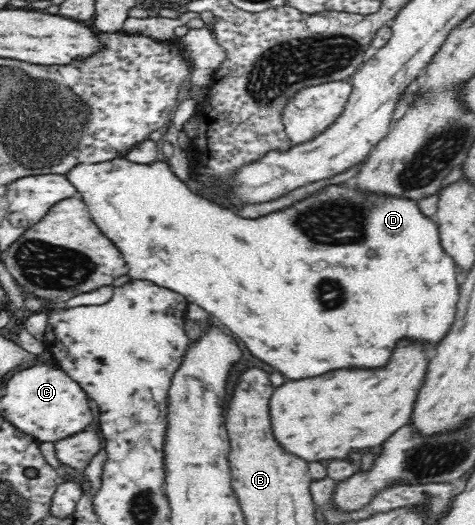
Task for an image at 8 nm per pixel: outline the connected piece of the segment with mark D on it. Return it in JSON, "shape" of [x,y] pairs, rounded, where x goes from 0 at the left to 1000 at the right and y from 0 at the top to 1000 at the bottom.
{"shape":[[[257,299],[219,305],[219,309],[194,309],[194,312],[164,309],[135,331],[135,337],[152,349],[164,373],[173,373],[173,381],[181,385],[194,419],[253,472],[265,503],[274,507],[274,530],[320,535],[341,549],[354,549],[387,564],[398,577],[421,583],[444,602],[455,604],[478,632],[507,644],[528,674],[556,686],[573,701],[589,705],[602,720],[636,724],[636,720],[686,712],[695,705],[741,701],[741,697],[796,701],[817,690],[842,644],[867,644],[867,457],[876,457],[876,427],[905,427],[907,417],[888,408],[878,381],[827,370],[802,370],[802,366],[775,366],[720,347],[720,350],[691,350],[594,400],[577,400],[568,408],[543,411],[539,419],[518,419],[509,411],[497,411],[484,396],[467,396],[465,390],[446,389],[429,375],[413,373],[392,349],[371,337],[354,305],[286,312]]]}

